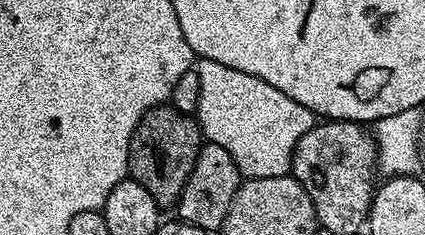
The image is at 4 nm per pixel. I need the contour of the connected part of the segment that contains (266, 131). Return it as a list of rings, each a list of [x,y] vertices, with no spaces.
[[[203,59],[197,60],[194,68],[200,84],[200,98],[194,117],[201,134],[211,144],[226,147],[226,151],[230,151],[241,178],[274,179],[289,176],[292,172],[294,147],[298,147],[298,139],[302,139],[302,135],[306,135],[306,131],[313,127],[314,115],[311,111],[302,107],[302,103],[294,103],[290,95],[282,95],[278,87],[270,87],[270,83],[254,75],[246,75],[246,71],[234,71],[234,67]]]

